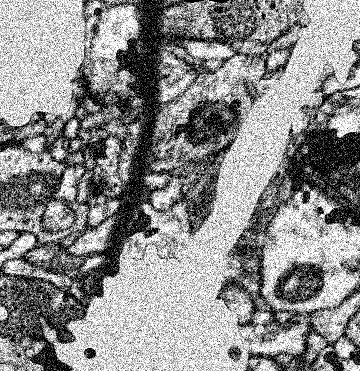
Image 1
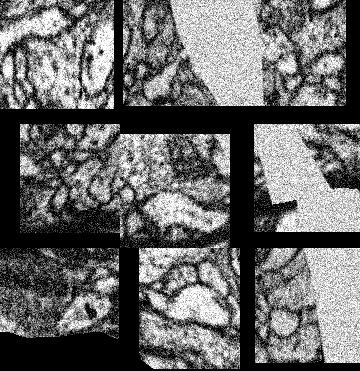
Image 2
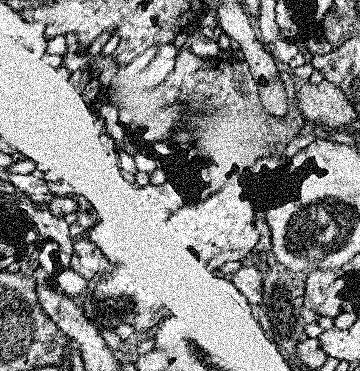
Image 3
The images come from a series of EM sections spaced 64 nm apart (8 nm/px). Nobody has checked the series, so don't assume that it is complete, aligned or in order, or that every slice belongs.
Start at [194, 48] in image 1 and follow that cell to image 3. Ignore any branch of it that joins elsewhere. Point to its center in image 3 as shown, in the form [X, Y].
[284, 52]

